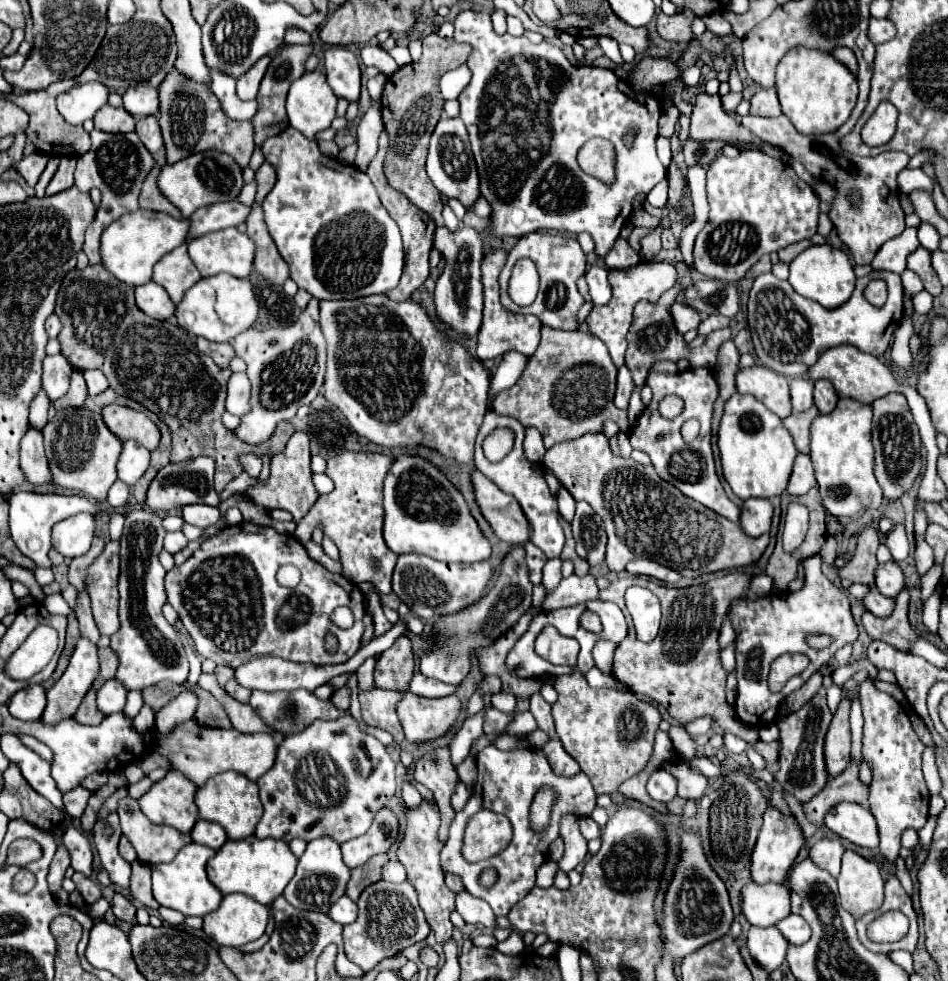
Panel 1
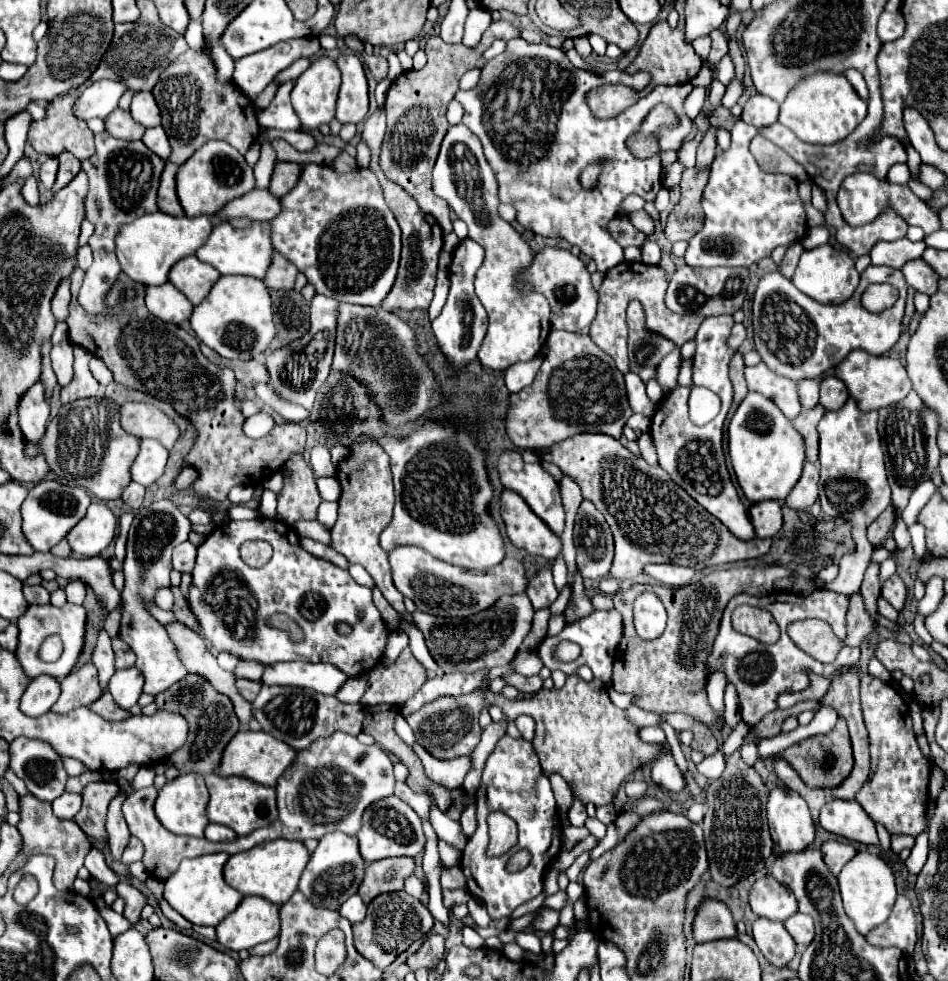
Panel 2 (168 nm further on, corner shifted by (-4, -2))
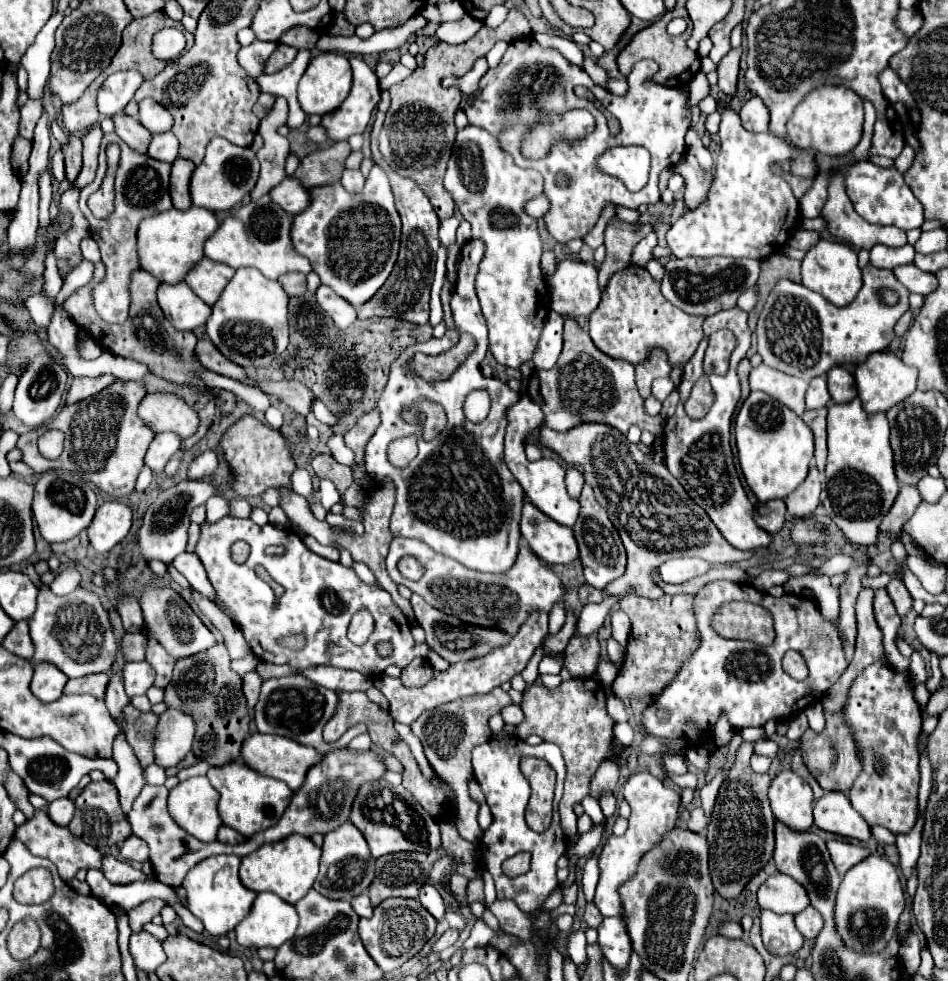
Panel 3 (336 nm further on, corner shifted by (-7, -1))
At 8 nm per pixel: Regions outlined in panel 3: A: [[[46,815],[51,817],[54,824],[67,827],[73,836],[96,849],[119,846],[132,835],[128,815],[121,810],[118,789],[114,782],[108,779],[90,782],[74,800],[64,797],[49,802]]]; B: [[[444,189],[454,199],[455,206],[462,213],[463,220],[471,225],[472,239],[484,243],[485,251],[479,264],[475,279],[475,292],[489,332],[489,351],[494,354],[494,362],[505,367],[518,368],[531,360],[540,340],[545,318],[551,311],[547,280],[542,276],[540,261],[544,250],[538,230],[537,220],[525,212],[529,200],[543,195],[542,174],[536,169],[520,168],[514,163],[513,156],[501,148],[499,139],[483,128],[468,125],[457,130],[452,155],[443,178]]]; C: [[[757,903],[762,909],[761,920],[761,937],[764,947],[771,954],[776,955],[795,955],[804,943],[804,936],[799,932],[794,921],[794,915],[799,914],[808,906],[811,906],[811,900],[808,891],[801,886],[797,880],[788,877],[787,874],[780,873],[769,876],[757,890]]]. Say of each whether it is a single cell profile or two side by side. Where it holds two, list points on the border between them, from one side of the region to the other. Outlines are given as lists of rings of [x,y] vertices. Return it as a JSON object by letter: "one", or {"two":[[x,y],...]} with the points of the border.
{"A":{"two":[[73,800],[74,812],[67,826]]},"B":"one","C":{"two":[[762,909],[767,908],[777,913],[791,913],[793,915]]}}

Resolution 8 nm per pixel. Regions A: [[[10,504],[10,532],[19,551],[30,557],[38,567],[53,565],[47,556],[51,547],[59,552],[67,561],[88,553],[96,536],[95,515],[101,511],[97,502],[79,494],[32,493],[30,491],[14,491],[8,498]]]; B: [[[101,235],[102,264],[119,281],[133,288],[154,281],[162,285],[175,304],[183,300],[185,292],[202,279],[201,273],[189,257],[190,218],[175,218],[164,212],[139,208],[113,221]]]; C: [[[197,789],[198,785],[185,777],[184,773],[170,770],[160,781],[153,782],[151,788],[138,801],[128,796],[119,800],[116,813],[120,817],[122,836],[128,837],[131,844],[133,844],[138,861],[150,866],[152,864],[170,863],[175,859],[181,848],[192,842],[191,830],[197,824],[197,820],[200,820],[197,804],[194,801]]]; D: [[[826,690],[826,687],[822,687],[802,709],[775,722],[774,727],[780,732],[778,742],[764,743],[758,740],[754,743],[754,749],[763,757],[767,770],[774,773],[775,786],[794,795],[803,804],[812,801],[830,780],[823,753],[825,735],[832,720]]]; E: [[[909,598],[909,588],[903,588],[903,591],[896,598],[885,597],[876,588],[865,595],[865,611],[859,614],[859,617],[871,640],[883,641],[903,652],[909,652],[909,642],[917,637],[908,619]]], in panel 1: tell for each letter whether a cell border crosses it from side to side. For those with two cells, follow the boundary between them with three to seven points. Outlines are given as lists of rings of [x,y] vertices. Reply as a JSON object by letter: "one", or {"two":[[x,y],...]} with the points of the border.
{"A":{"two":[[94,515],[81,511],[57,522],[51,530],[52,546]]},"B":{"two":[[185,244],[180,244],[167,252],[153,266],[152,280]]},"C":{"two":[[138,801],[139,808],[153,822],[166,824],[189,834]]},"D":{"two":[[778,742],[778,768],[775,773]]},"E":{"two":[[894,598],[894,607],[889,616],[881,617],[865,610]]}}

